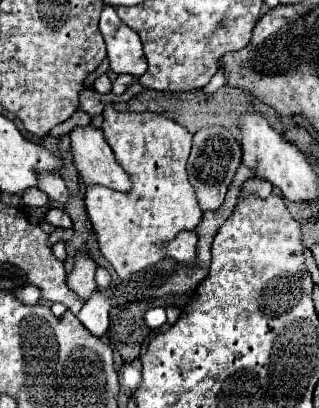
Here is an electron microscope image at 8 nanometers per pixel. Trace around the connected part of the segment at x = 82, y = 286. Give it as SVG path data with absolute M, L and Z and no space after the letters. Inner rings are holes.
M77 255L73 271L65 279L65 283L69 285L69 289L75 291L81 301L87 301L89 295L97 289L95 269L97 269L97 265L93 263L93 259L89 259L85 255Z

